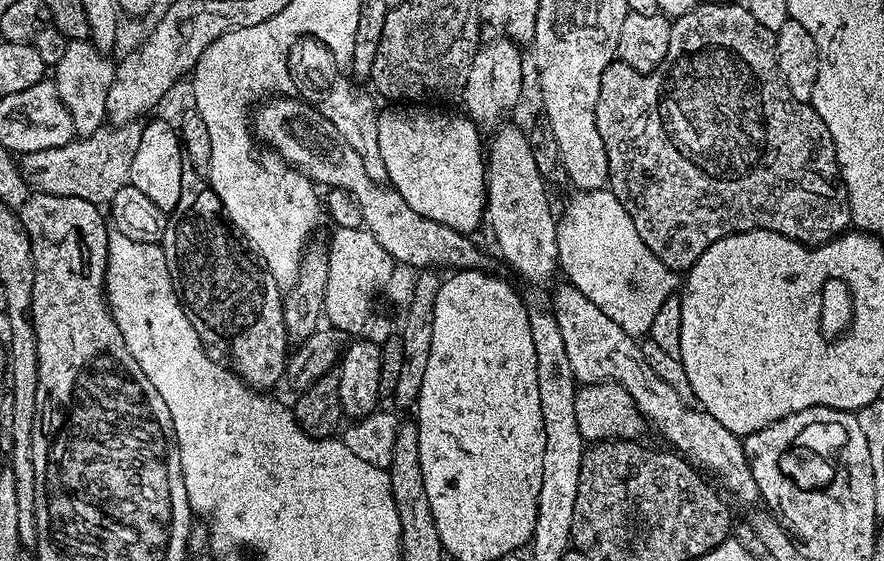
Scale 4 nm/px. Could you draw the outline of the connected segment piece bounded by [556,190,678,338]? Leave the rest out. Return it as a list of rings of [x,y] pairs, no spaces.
[[[610,190],[599,193],[601,204],[568,204],[564,213],[559,213],[556,221],[556,246],[559,271],[565,272],[567,283],[573,284],[606,318],[618,322],[626,334],[637,338],[647,337],[650,322],[654,322],[654,314],[666,298],[677,291],[678,276],[648,249],[646,242],[638,238],[638,230],[634,230],[634,222],[630,218],[628,208]]]

